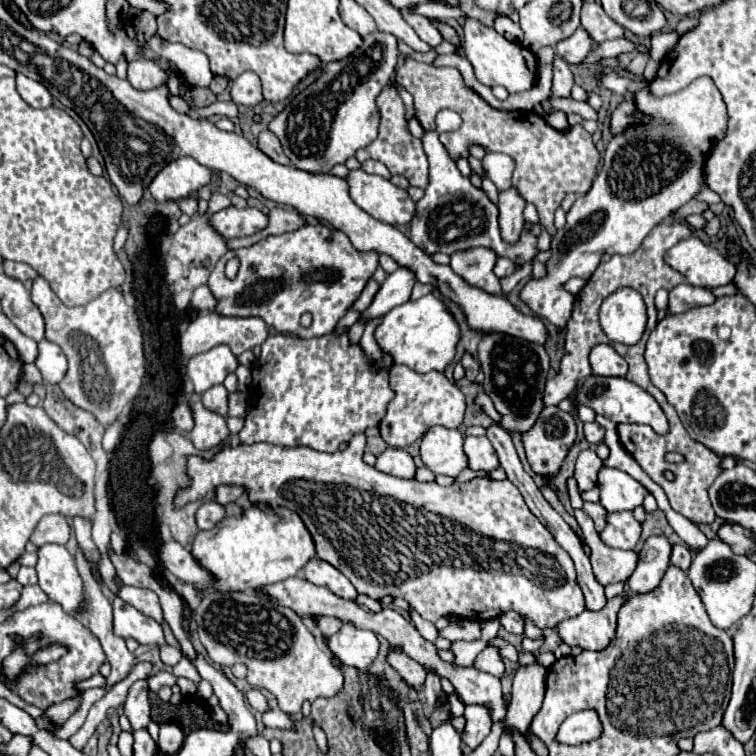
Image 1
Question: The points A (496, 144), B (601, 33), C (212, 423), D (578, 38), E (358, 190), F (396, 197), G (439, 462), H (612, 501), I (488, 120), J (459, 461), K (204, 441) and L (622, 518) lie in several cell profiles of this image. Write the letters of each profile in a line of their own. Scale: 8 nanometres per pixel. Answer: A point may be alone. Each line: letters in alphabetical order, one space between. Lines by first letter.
A I
B
C K
D
E F
G J
H
L

